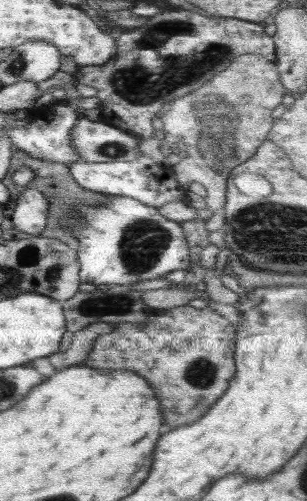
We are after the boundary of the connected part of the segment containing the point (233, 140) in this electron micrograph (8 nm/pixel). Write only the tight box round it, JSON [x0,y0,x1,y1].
[162,53,288,222]

